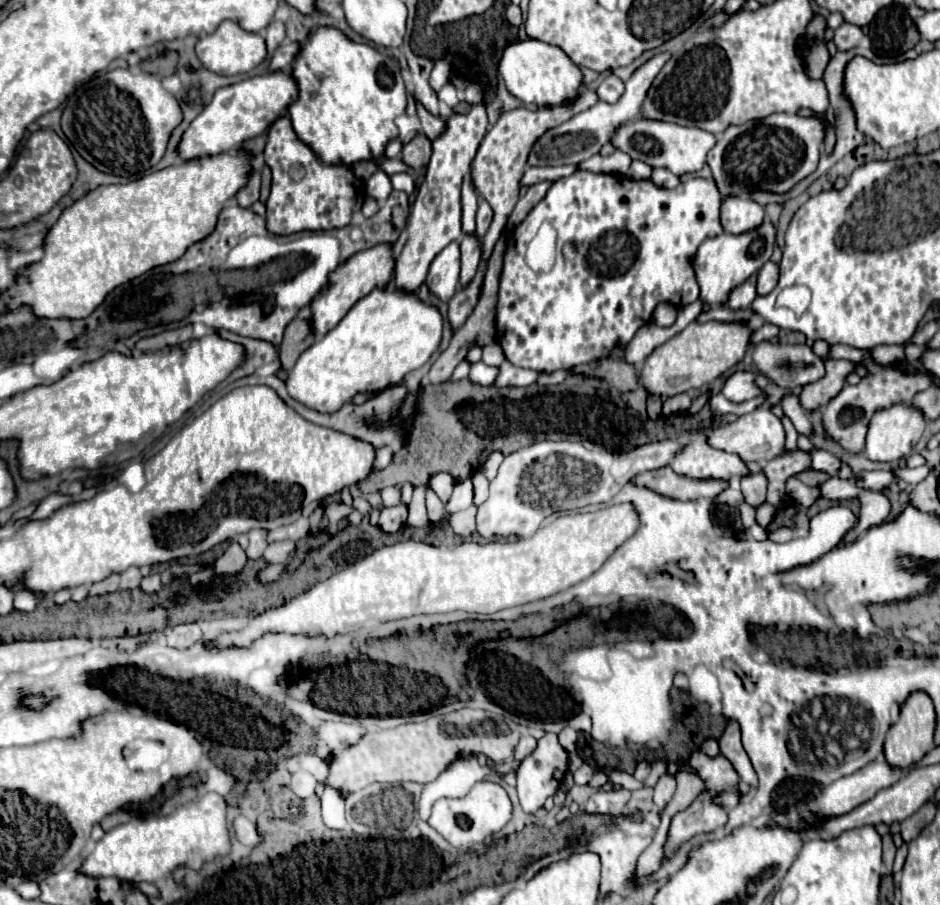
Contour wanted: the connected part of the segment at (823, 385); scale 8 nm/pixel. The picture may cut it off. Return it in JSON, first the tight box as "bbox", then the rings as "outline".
{"bbox":[801,360,857,410],"outline":[[[831,360],[831,372],[817,380],[815,384],[807,384],[801,392],[801,406],[805,410],[815,410],[835,398],[845,386],[845,378],[855,372],[857,364],[851,360]]]}

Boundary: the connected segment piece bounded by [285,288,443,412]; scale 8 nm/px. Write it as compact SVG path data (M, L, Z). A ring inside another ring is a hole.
M375 288L371 294L359 300L333 330L329 330L321 340L313 342L299 356L285 380L287 394L317 412L337 412L359 392L381 392L387 386L395 386L407 372L423 366L437 350L441 342L441 324L441 314L433 306L417 300L417 296L399 292L395 288Z

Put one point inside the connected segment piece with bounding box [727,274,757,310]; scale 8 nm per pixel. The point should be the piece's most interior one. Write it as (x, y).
(741, 297)

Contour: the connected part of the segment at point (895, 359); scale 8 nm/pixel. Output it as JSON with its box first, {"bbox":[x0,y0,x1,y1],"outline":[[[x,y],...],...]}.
{"bbox":[869,344,905,366],"outline":[[[905,344],[901,346],[875,346],[869,350],[869,358],[879,366],[893,366],[899,362],[905,362]]]}

